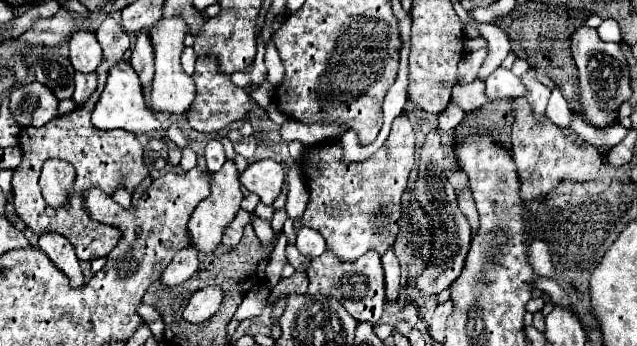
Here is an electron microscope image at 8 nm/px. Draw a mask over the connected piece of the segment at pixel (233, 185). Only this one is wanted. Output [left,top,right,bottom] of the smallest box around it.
[189,160,243,254]

